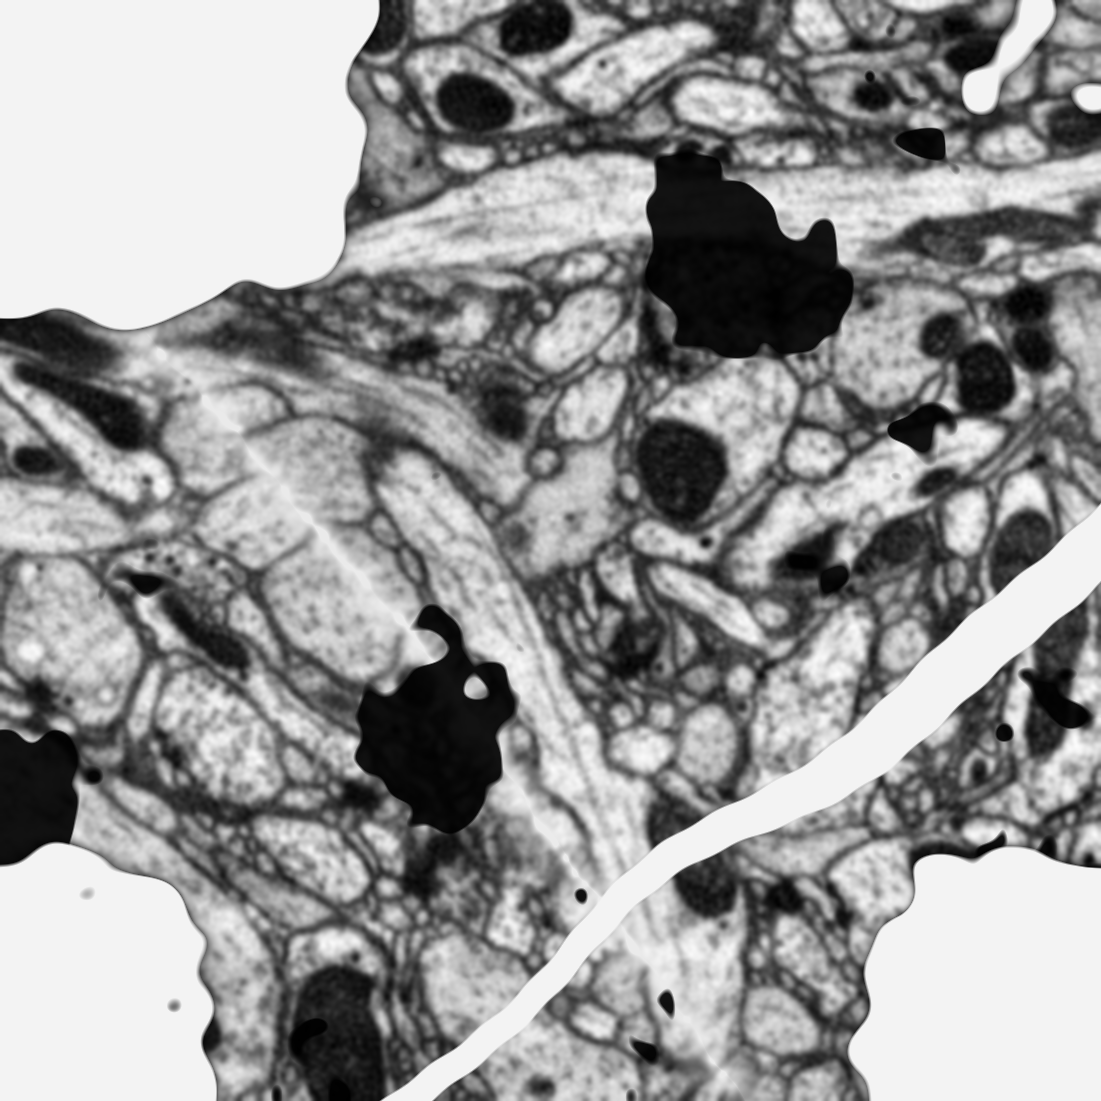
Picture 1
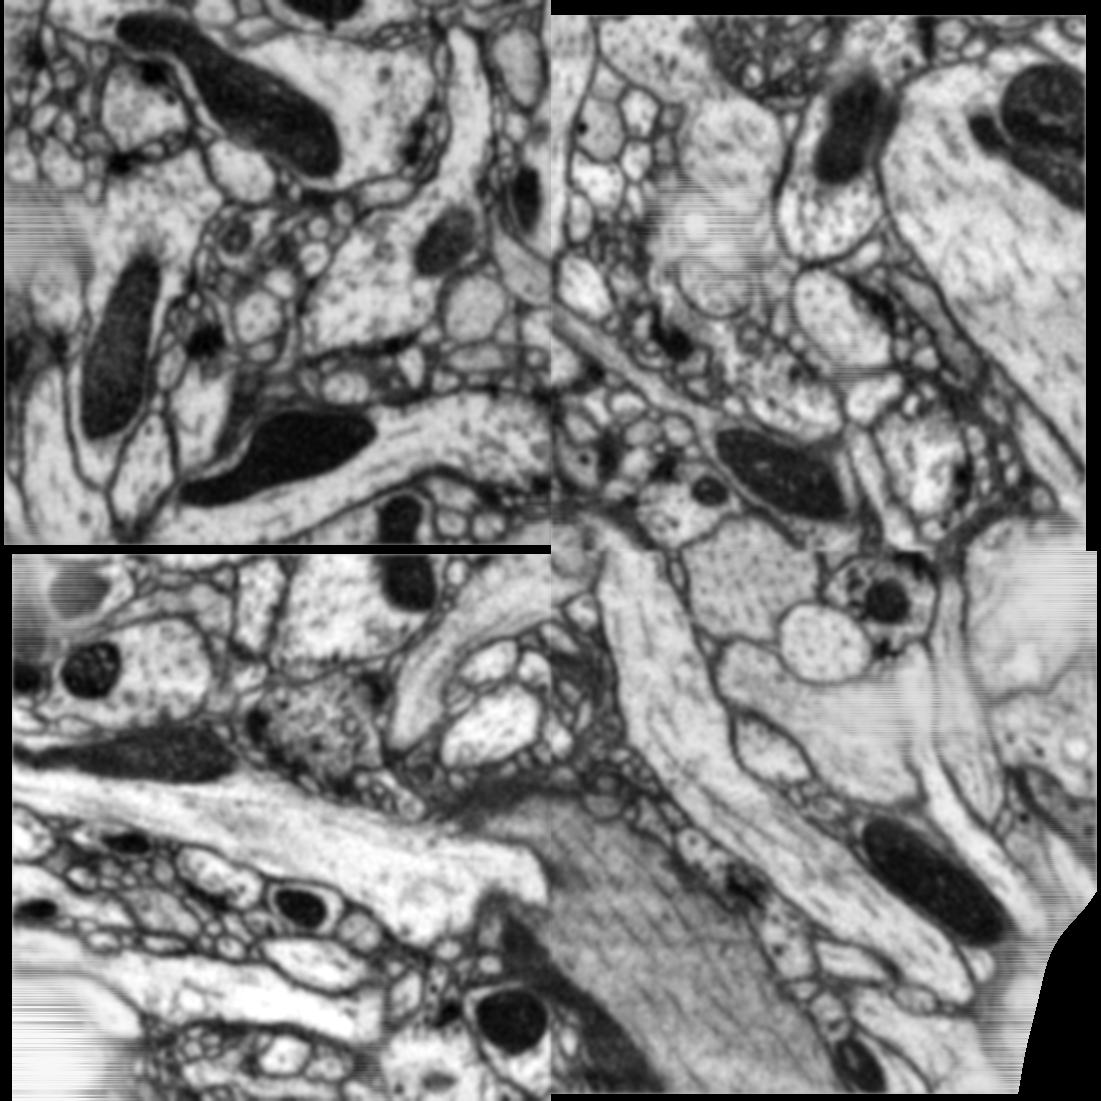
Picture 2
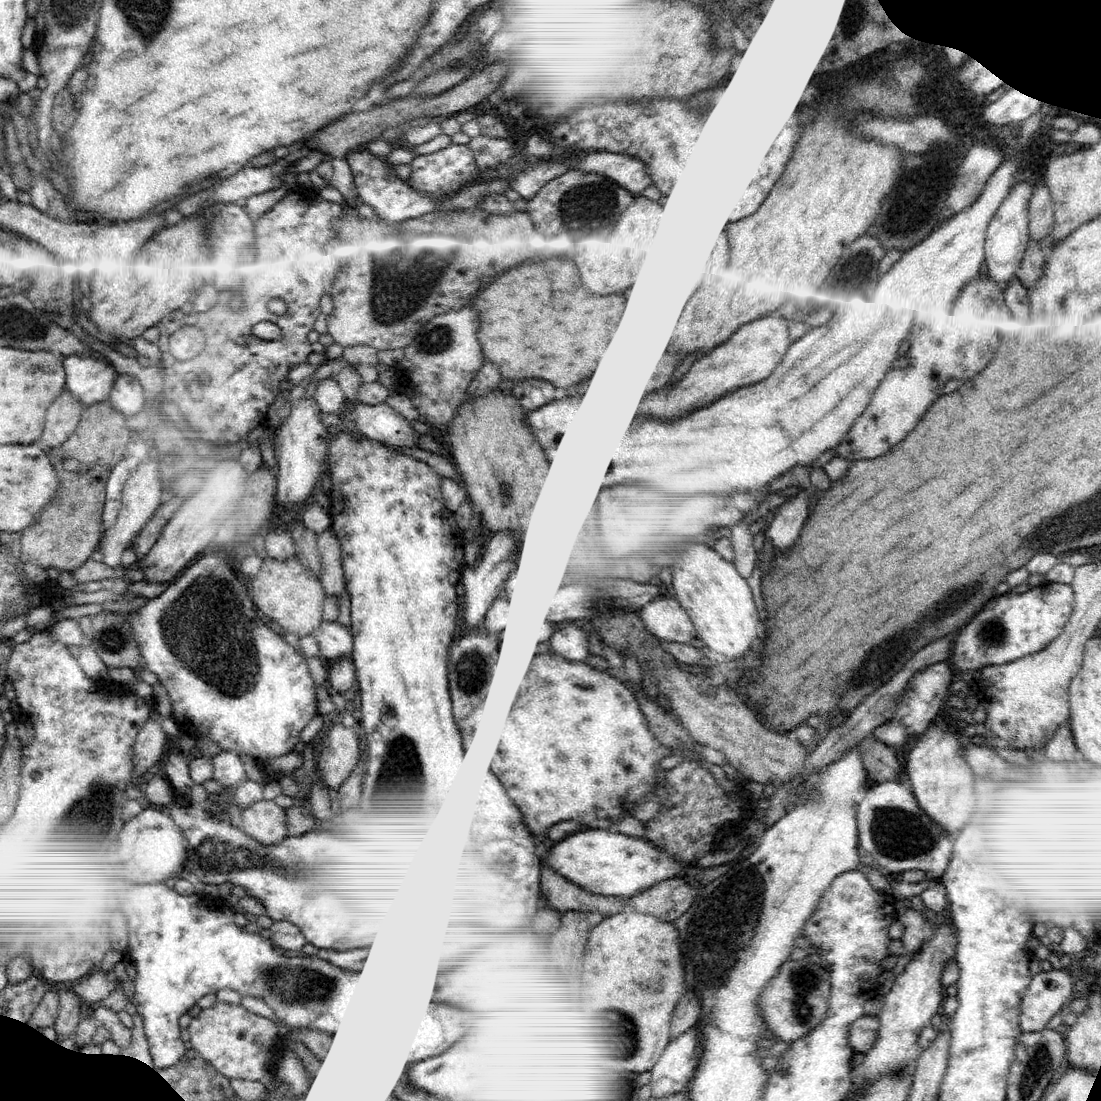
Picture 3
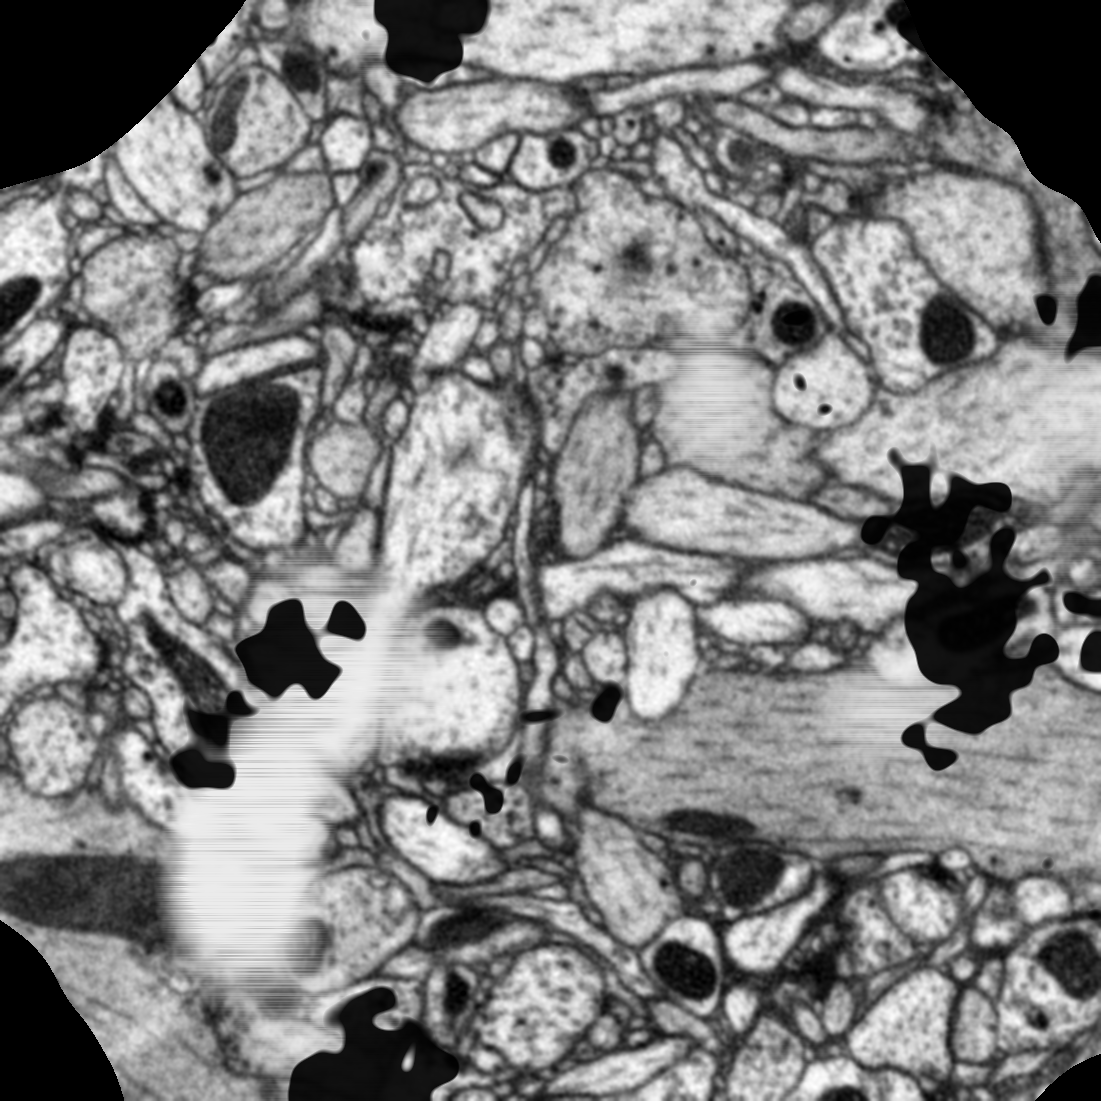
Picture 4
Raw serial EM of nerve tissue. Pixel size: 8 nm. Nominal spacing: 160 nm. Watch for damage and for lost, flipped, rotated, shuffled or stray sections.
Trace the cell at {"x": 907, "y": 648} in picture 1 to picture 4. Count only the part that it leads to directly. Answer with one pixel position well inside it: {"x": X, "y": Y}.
{"x": 191, "y": 592}

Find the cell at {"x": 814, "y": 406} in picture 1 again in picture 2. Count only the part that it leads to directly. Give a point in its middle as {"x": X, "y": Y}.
{"x": 215, "y": 610}

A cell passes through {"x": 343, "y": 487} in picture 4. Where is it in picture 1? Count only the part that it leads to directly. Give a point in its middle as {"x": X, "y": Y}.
{"x": 710, "y": 744}

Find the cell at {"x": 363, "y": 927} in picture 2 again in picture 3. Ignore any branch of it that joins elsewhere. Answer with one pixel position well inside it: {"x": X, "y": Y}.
{"x": 877, "y": 758}

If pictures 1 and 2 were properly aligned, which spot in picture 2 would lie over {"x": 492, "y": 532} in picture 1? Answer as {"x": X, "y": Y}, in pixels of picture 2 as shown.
{"x": 586, "y": 572}

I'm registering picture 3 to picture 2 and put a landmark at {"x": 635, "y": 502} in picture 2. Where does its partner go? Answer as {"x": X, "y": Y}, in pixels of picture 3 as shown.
{"x": 429, "y": 409}

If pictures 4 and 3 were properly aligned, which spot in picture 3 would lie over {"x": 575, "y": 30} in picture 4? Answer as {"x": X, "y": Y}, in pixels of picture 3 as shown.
{"x": 228, "y": 120}

